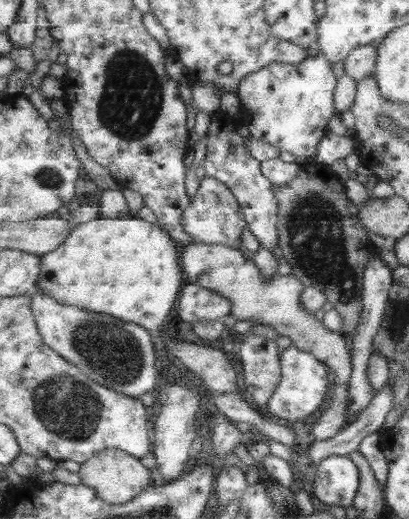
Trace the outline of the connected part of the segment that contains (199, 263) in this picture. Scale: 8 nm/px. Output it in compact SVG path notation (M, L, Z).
M197 242L190 247L181 249L183 270L186 283L201 285L221 295L231 305L231 313L235 322L253 321L267 325L279 337L289 337L291 345L309 353L331 377L329 398L325 400L325 408L310 426L310 434L317 441L329 440L349 423L347 419L347 385L352 373L352 355L347 343L347 337L342 332L334 332L325 328L321 321L315 320L313 312L305 310L302 298L305 285L293 274L282 275L277 272L272 277L266 277L255 264L254 259L247 259L241 249L227 245L211 245Z

